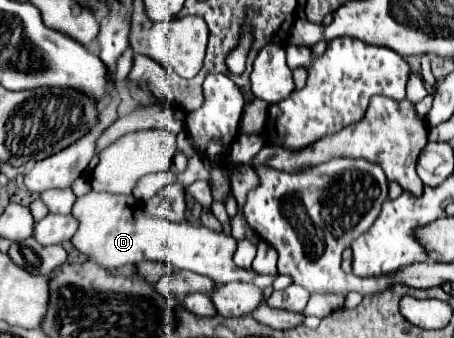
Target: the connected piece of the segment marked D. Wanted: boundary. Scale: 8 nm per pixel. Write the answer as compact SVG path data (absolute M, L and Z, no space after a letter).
M90 192L76 198L72 206L72 216L78 220L78 230L72 236L72 246L82 252L88 260L104 266L106 270L116 270L126 264L140 264L142 260L162 262L168 268L192 270L196 274L208 276L212 282L252 282L252 270L240 270L232 261L237 241L224 232L210 230L200 222L170 222L154 218L138 208L134 196L116 196Z

